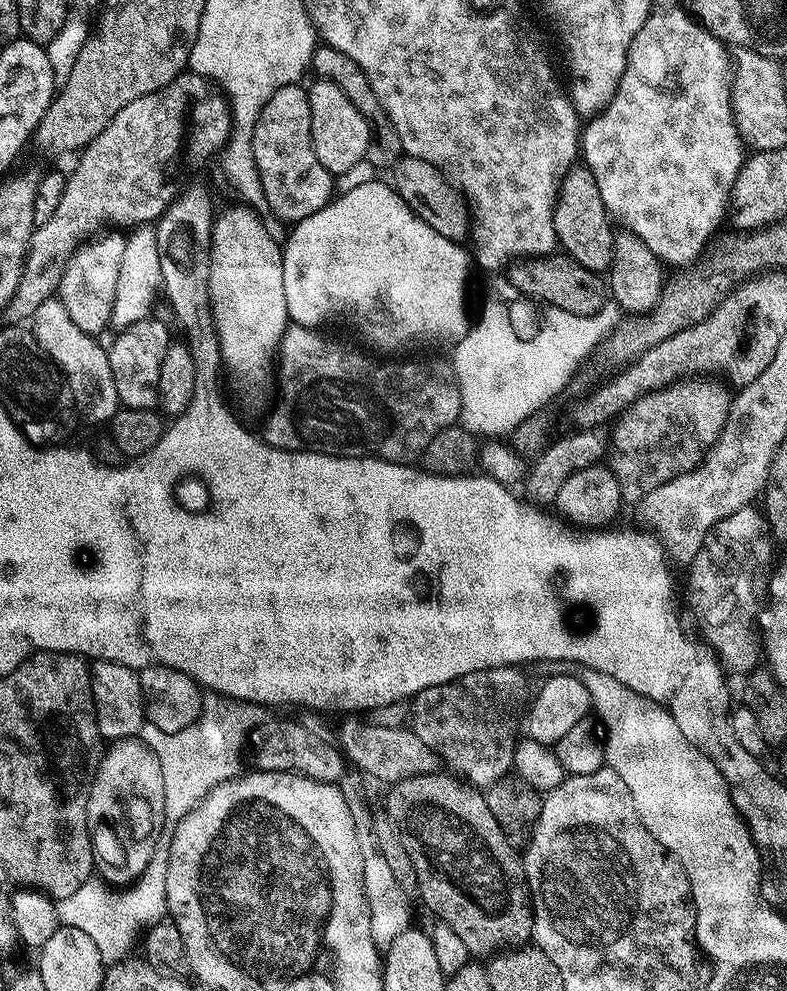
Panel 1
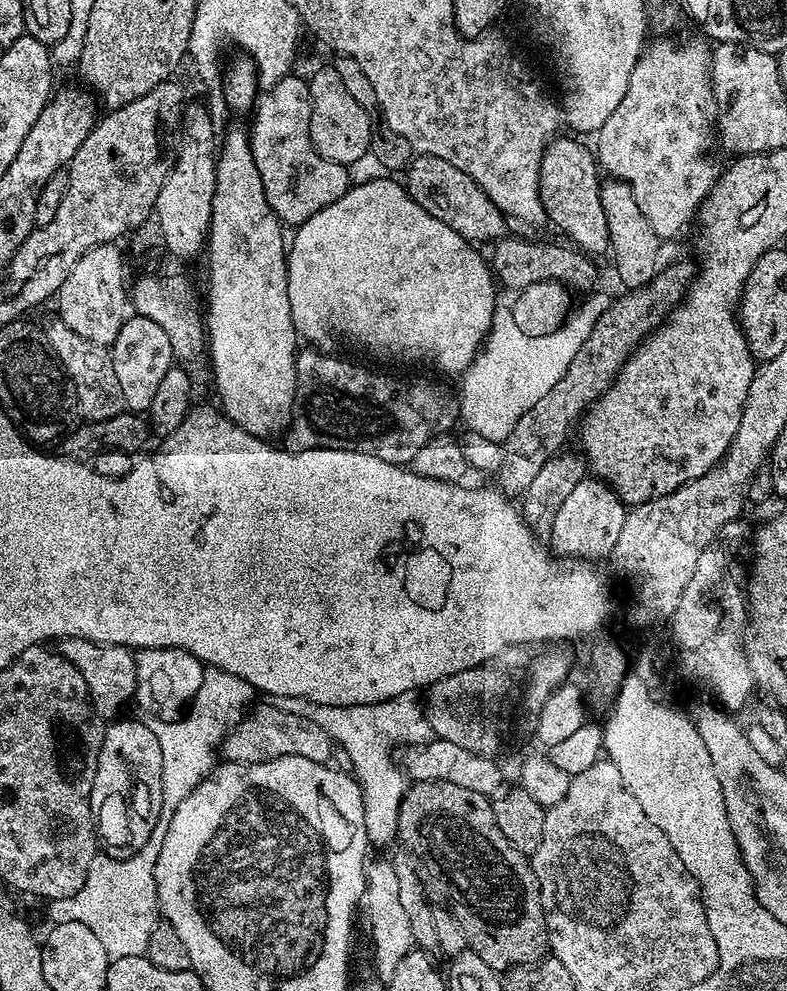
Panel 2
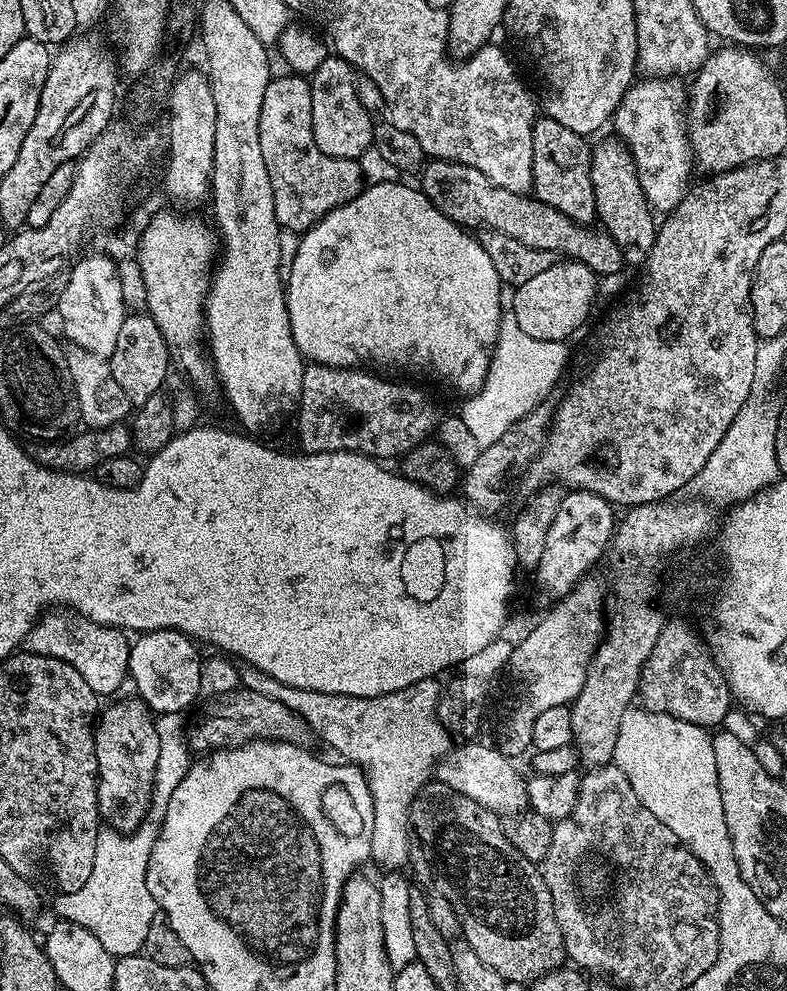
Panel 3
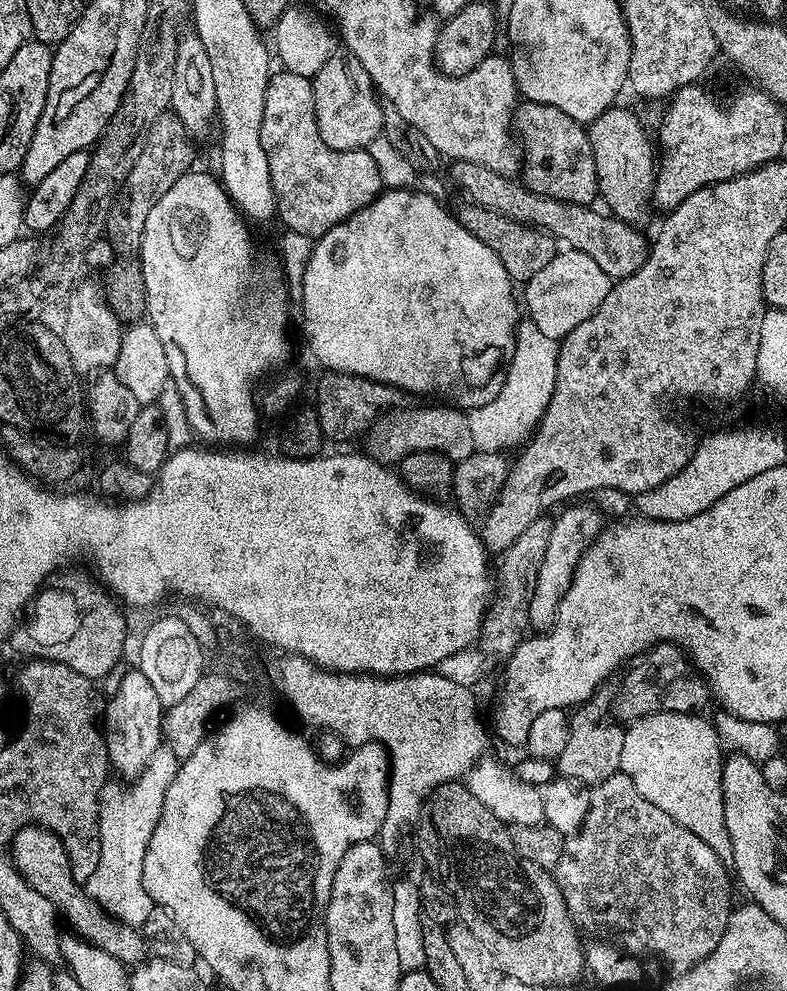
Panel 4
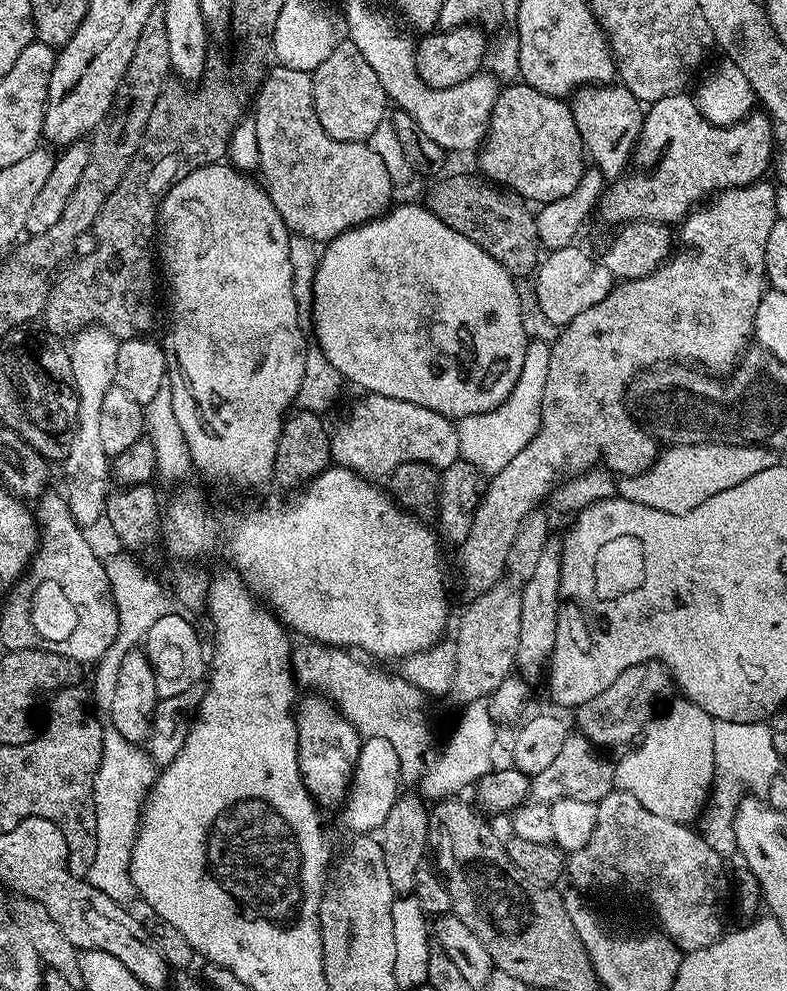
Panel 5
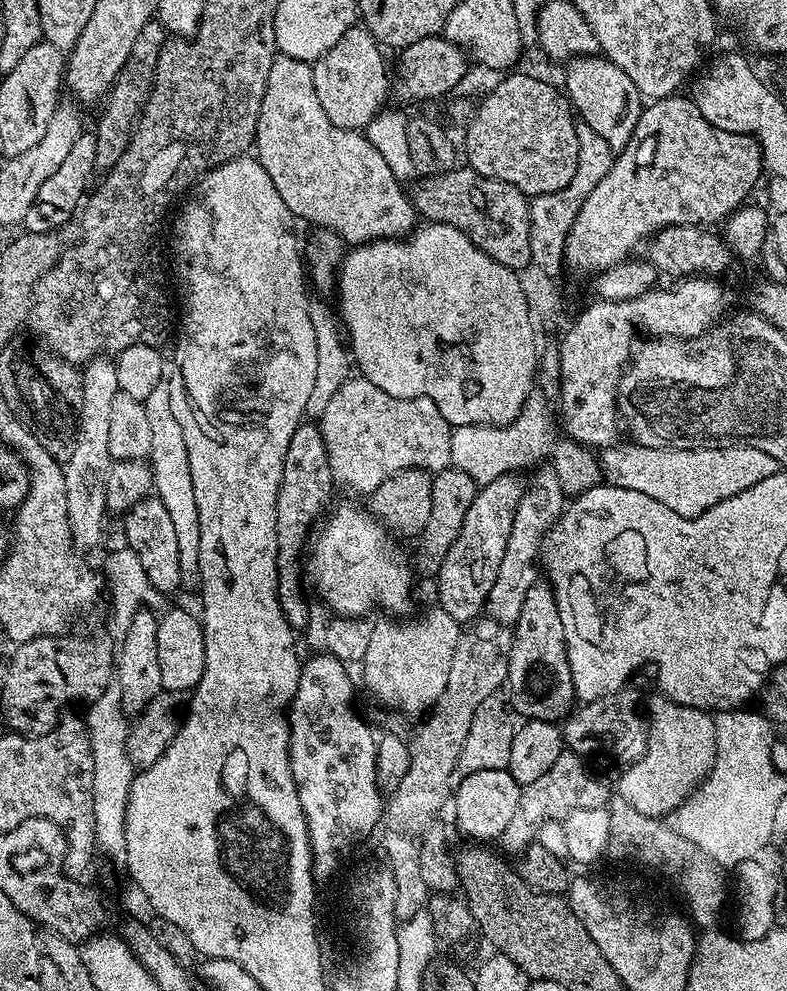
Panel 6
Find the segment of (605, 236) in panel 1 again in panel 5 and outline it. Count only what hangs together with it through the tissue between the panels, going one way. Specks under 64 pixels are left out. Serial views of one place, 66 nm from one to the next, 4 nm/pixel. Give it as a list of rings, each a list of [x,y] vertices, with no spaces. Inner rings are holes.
[[[508,82],[501,87],[490,114],[488,132],[478,149],[479,156],[479,171],[489,181],[511,190],[525,201],[536,200],[537,205],[566,198],[578,186],[586,167],[584,143],[578,134],[571,107],[561,97],[542,94],[542,90],[534,90],[534,86],[523,82]]]

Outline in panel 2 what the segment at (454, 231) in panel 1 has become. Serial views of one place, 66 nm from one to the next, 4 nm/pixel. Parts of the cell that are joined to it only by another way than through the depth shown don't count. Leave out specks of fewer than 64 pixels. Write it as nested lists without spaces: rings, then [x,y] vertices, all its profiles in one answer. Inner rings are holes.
[[[416,154],[403,173],[402,183],[414,198],[414,202],[418,202],[422,210],[426,210],[426,214],[434,214],[438,222],[446,222],[446,226],[450,226],[450,230],[458,233],[463,240],[495,242],[501,239],[500,208],[494,206],[494,202],[484,193],[482,186],[478,186],[478,182],[474,182],[470,174],[458,170],[458,166],[453,166],[442,158]]]

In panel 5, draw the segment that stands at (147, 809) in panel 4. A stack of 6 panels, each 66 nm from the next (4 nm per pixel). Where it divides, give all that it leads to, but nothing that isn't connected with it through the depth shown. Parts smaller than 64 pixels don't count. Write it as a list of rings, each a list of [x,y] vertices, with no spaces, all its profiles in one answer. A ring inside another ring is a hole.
[[[107,727],[103,736],[102,762],[99,764],[98,773],[94,780],[94,806],[97,819],[97,853],[94,863],[90,866],[87,874],[88,883],[104,894],[114,898],[119,904],[129,903],[129,899],[135,897],[136,891],[133,886],[130,864],[132,862],[133,845],[136,842],[137,830],[140,826],[140,813],[143,812],[143,804],[147,799],[147,792],[155,784],[158,775],[158,766],[148,755],[147,751],[141,750],[137,745],[129,743],[122,738],[122,734],[116,728]]]

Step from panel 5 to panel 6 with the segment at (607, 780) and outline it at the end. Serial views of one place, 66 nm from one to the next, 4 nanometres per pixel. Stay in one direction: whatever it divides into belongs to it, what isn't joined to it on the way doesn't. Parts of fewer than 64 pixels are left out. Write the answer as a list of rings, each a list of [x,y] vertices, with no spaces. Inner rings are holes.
[[[565,750],[561,752],[558,762],[554,762],[554,766],[550,766],[550,770],[542,774],[542,778],[523,785],[518,810],[514,818],[510,818],[510,826],[506,826],[498,841],[499,847],[505,853],[523,853],[528,845],[537,839],[546,822],[560,822],[574,810],[603,808],[609,803],[607,782],[591,776],[583,762],[585,761],[579,755]]]

